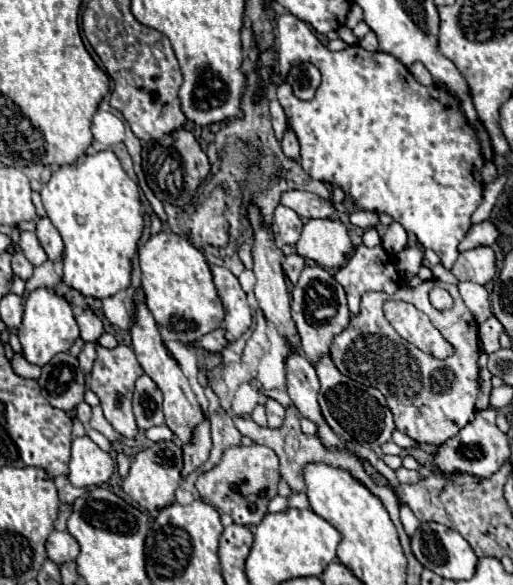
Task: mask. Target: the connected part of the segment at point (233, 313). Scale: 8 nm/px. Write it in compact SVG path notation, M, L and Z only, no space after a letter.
M212 265L210 267L212 277L214 277L214 287L218 291L218 297L224 305L224 331L226 331L226 341L232 343L236 341L252 323L252 311L246 301L246 293L242 291L238 279L228 271L226 267Z

